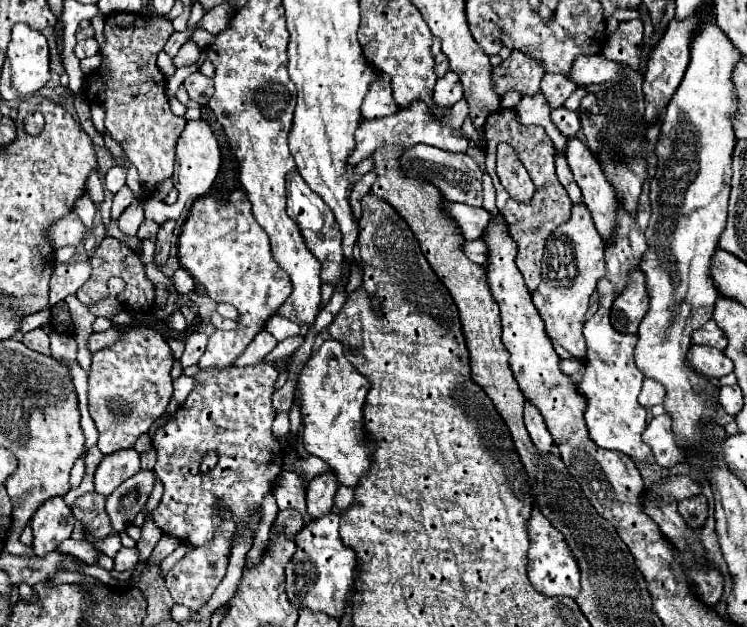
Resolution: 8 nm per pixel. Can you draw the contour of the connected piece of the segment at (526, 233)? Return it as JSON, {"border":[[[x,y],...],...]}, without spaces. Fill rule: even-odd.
{"border":[[[501,109],[501,111],[489,113],[487,123],[485,123],[485,137],[489,141],[485,169],[493,177],[493,185],[495,185],[495,191],[497,191],[497,209],[499,209],[499,213],[503,213],[503,217],[509,223],[509,233],[517,243],[517,267],[523,273],[527,289],[533,291],[541,281],[539,275],[541,275],[541,255],[543,255],[545,241],[553,233],[553,229],[557,229],[559,225],[569,221],[571,207],[573,207],[571,199],[567,197],[567,191],[563,189],[563,185],[559,183],[559,179],[555,175],[555,155],[557,155],[557,151],[555,151],[553,141],[547,137],[545,129],[537,127],[537,125],[521,125],[515,109]],[[501,141],[507,141],[515,149],[517,157],[527,167],[527,171],[529,171],[529,175],[535,183],[537,191],[535,191],[535,195],[529,203],[513,201],[509,197],[509,193],[499,183],[499,177],[495,173],[495,147]]]}

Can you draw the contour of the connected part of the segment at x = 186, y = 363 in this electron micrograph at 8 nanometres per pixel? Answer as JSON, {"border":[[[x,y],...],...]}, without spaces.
{"border":[[[197,333],[197,337],[187,335],[183,357],[179,359],[181,367],[184,369],[198,363],[200,357],[205,353],[205,347],[207,347],[207,337],[205,335],[201,335],[201,333]]]}

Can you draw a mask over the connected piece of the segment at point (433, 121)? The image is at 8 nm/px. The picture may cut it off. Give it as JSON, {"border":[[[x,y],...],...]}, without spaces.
{"border":[[[417,101],[413,107],[401,109],[395,115],[373,119],[373,121],[363,121],[363,125],[359,127],[359,145],[355,147],[355,153],[351,153],[351,161],[359,163],[361,159],[375,153],[375,149],[381,147],[381,145],[411,147],[411,145],[417,145],[417,143],[435,145],[435,147],[441,147],[441,149],[447,149],[447,151],[467,151],[467,147],[469,147],[469,141],[461,131],[451,129],[451,127],[443,127],[439,123],[439,119],[429,113],[427,105],[421,105]]]}

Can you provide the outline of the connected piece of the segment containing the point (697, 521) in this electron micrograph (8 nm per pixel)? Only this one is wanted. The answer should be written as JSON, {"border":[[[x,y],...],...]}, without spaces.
{"border":[[[703,495],[689,497],[679,503],[679,513],[685,517],[685,521],[691,527],[695,527],[695,529],[703,527],[705,519],[707,519],[707,499]]]}

